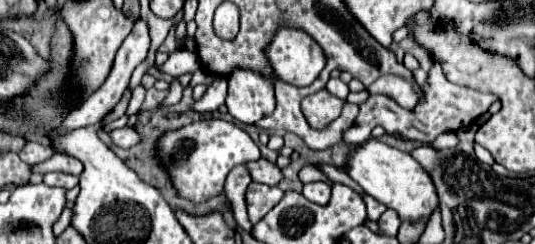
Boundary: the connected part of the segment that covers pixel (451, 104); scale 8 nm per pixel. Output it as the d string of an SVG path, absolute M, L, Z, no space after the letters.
M435 63L431 73L429 73L429 79L427 79L427 85L423 87L425 91L425 103L419 103L415 105L415 109L407 111L403 107L399 107L393 99L385 97L385 95L371 95L365 103L361 103L361 111L353 123L353 127L343 135L343 139L347 143L363 143L369 139L373 127L381 125L387 133L397 133L401 135L403 139L413 139L413 141L421 141L421 143L431 143L435 141L441 133L445 131L457 131L457 129L463 129L467 127L469 123L473 123L479 115L487 113L489 105L493 101L497 101L495 95L489 95L489 93L479 93L475 89L469 89L469 87L461 87L461 85L455 85L455 83L449 83L441 71L441 67Z

